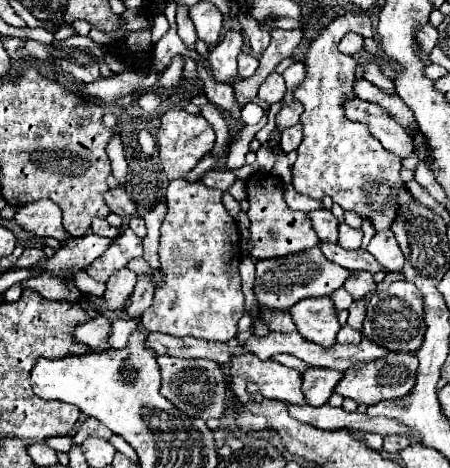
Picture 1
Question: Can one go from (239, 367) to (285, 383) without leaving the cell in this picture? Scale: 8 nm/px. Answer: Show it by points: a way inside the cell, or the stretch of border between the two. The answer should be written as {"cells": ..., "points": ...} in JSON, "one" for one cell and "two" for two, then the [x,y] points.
{"cells":"one","points":[[264,371]]}

